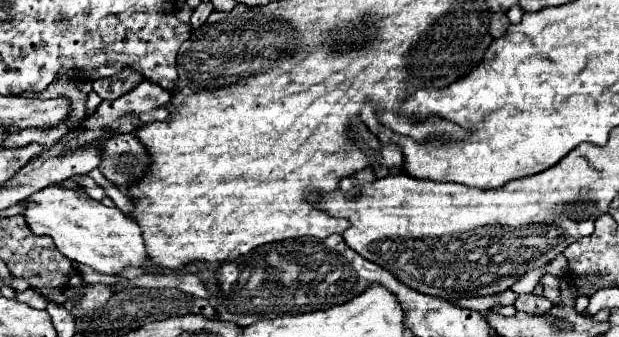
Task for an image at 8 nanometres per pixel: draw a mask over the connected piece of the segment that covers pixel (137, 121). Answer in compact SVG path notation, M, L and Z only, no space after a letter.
M142 80L134 90L126 92L120 98L102 100L98 110L94 114L90 114L90 118L86 118L88 134L82 134L82 138L76 138L74 144L88 144L90 140L96 140L96 138L102 136L102 130L126 134L126 132L132 132L132 128L140 126L146 120L164 120L164 118L170 116L168 100L170 100L170 92L164 92L164 88L156 86L156 82L152 82L152 80Z

